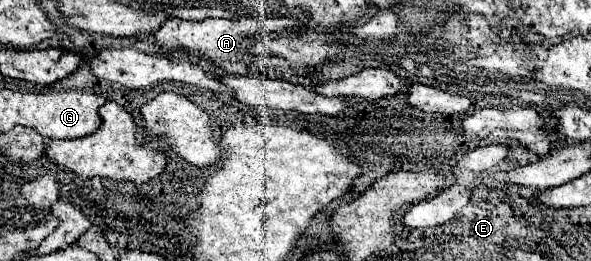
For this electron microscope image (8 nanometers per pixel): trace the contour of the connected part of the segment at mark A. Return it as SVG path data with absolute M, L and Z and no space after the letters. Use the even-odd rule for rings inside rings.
M205 18L201 22L181 22L181 20L169 20L155 32L155 42L161 48L161 52L173 52L177 46L191 48L195 52L201 52L209 60L213 60L217 66L225 68L228 74L244 75L247 73L247 65L242 58L247 56L247 46L253 44L259 30L282 30L289 26L291 18L241 18L241 20L223 20L223 18Z

